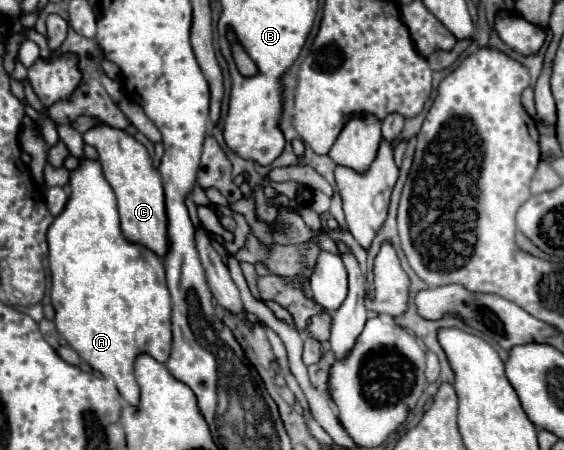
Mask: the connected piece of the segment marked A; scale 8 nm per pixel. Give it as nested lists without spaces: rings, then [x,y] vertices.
[[[56,126],[60,140],[68,146],[70,154],[80,160],[80,166],[70,172],[70,198],[66,208],[56,216],[48,228],[48,262],[52,272],[52,306],[56,310],[54,324],[58,332],[68,340],[68,344],[86,360],[94,373],[114,382],[122,397],[122,408],[140,400],[140,388],[134,380],[134,358],[140,352],[148,352],[158,362],[166,362],[170,356],[172,330],[170,330],[170,292],[164,278],[164,264],[158,254],[142,244],[128,242],[120,230],[120,218],[116,208],[116,194],[102,174],[98,160],[84,158],[82,134],[72,126]]]

